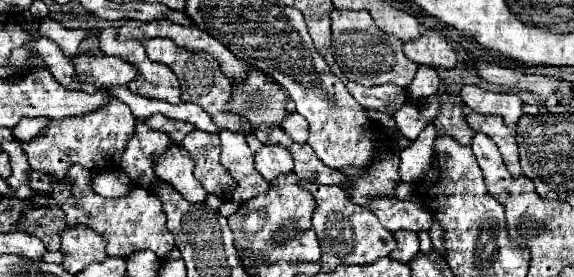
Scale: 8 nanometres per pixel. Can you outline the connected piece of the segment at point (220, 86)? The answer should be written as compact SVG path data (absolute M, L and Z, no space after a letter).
M151 38L147 40L145 44L145 52L147 52L147 58L151 62L161 62L161 64L167 64L175 76L181 80L181 100L183 102L193 102L193 104L199 104L199 94L217 94L219 100L213 100L213 106L211 102L205 106L205 110L209 110L213 122L223 128L223 130L235 130L233 128L233 120L231 120L231 114L223 110L223 104L229 100L231 96L231 82L223 76L223 72L219 70L219 64L217 60L207 54L207 52L189 52L185 48L179 48L175 42L171 42L169 38Z

